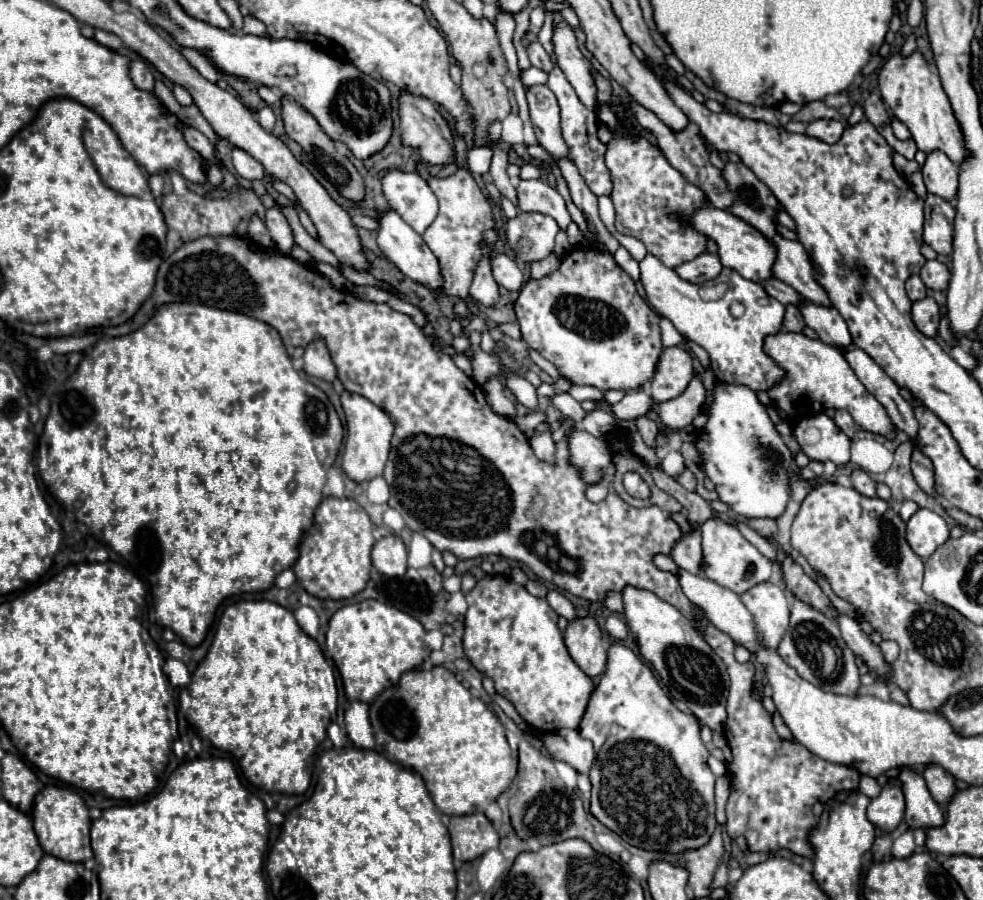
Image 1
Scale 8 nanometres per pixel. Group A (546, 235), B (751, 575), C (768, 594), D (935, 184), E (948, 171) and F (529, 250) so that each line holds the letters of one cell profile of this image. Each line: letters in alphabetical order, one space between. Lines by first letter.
A F
B
C
D E

